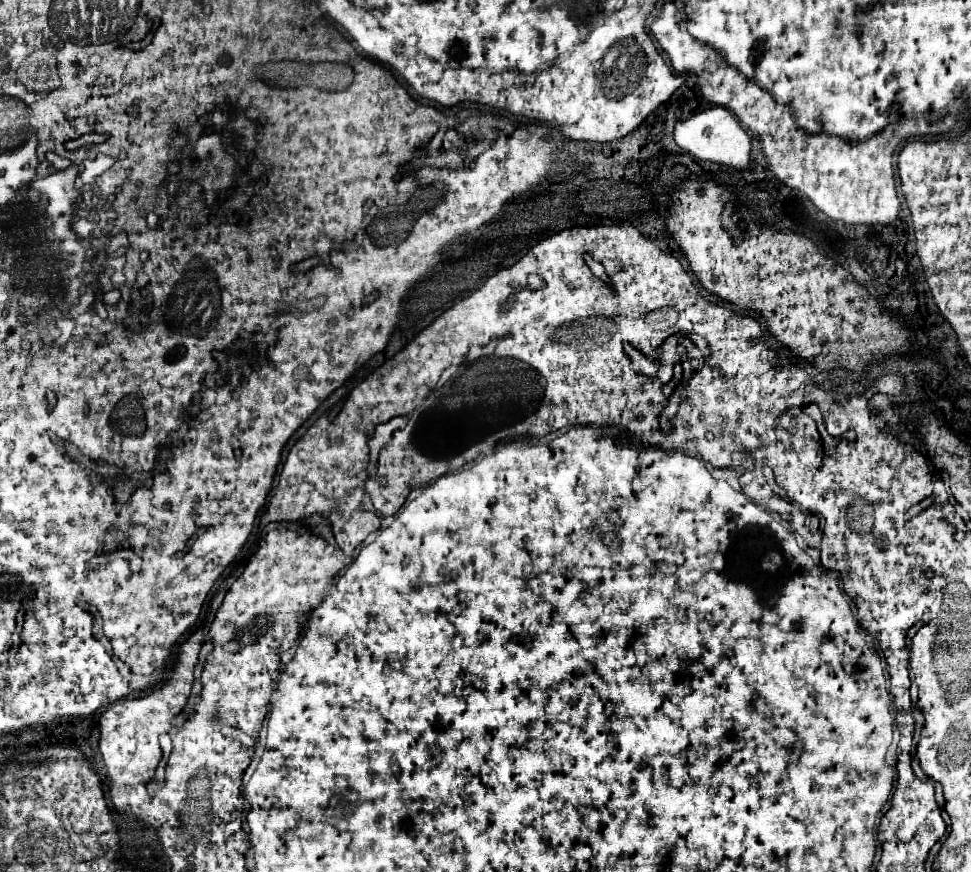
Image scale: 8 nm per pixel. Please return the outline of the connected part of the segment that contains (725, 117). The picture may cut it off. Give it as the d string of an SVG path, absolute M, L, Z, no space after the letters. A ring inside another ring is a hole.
M712 107L686 121L678 121L674 129L674 139L680 147L696 147L694 153L698 159L710 159L714 163L734 169L740 169L742 165L742 145L744 145L744 167L748 167L750 163L750 135L746 133L746 129L742 129L738 119L728 109L722 107Z

